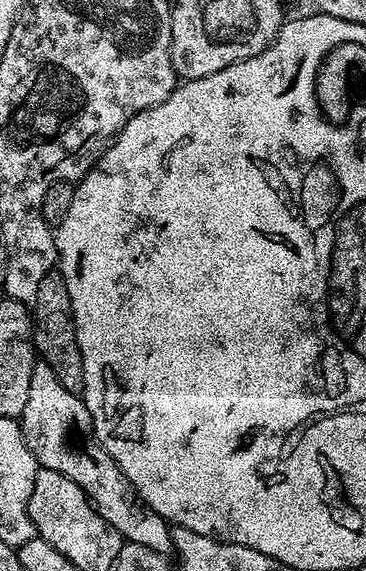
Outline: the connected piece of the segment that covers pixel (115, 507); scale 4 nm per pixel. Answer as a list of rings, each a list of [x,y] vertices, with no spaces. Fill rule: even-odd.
[[[37,360],[32,369],[30,391],[26,391],[26,407],[22,407],[22,415],[18,420],[26,443],[36,457],[37,466],[58,471],[66,475],[66,479],[78,483],[78,487],[82,487],[82,491],[91,499],[96,510],[102,515],[102,519],[106,519],[106,523],[110,523],[110,527],[114,527],[114,531],[118,531],[125,542],[138,543],[138,547],[150,547],[150,551],[155,553],[168,555],[173,552],[172,529],[169,522],[136,494],[130,479],[122,475],[118,463],[114,463],[114,459],[110,459],[108,452],[98,443],[96,433],[92,430],[90,411],[84,406],[83,396],[66,391],[66,387],[58,383],[58,375],[50,371],[45,361]]]

